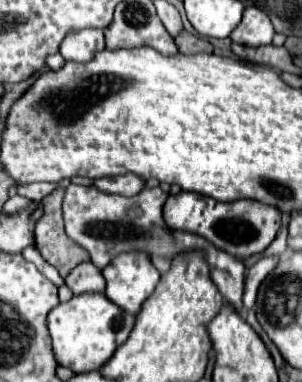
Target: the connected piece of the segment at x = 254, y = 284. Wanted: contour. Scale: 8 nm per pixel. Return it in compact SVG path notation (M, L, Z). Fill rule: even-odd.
M261 257L255 265L251 265L247 269L245 293L243 293L243 313L247 313L255 305L257 289L261 285L261 281L267 277L267 273L273 269L273 265L277 265L277 261L279 261L279 257Z

